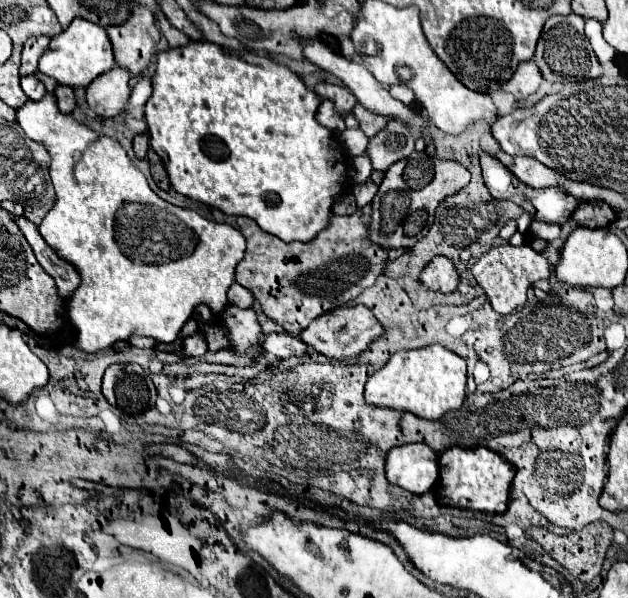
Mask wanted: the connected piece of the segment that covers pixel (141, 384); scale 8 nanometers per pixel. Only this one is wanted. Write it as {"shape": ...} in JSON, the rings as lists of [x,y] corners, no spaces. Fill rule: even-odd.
{"shape":[[[114,363],[106,369],[102,381],[106,401],[126,415],[138,415],[154,407],[156,387],[150,375],[138,363]]]}

